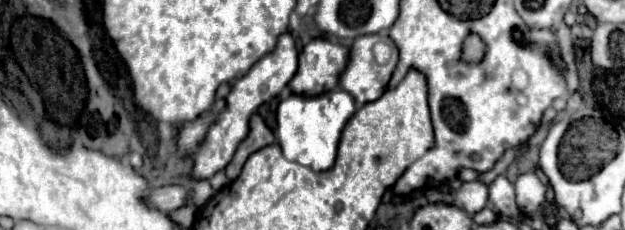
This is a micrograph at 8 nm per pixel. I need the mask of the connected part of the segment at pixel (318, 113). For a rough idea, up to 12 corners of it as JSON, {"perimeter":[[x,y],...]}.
{"perimeter":[[290,95],[276,111],[290,161],[326,171],[356,103]]}

